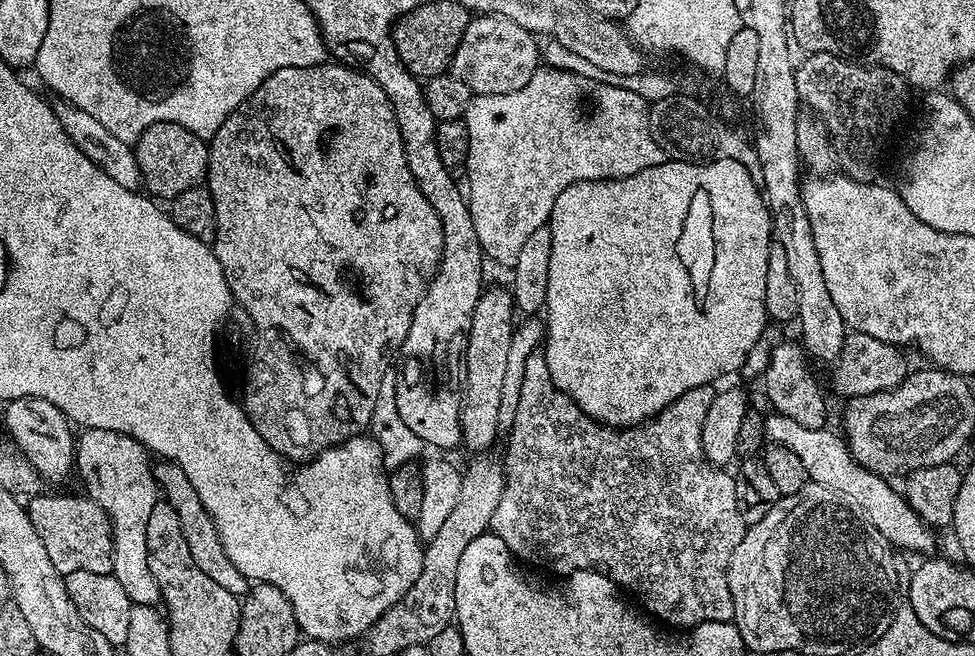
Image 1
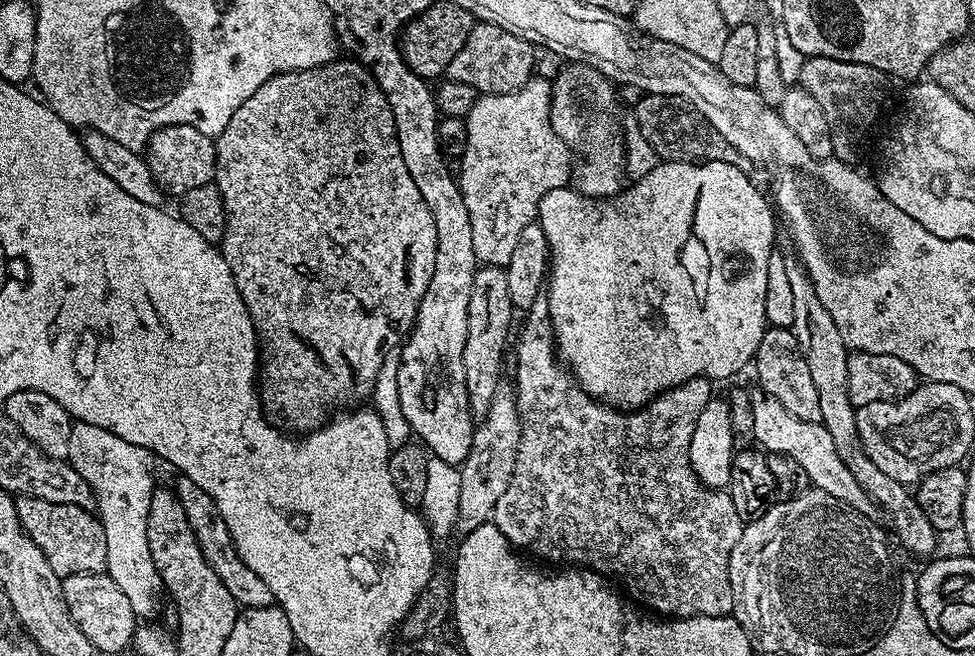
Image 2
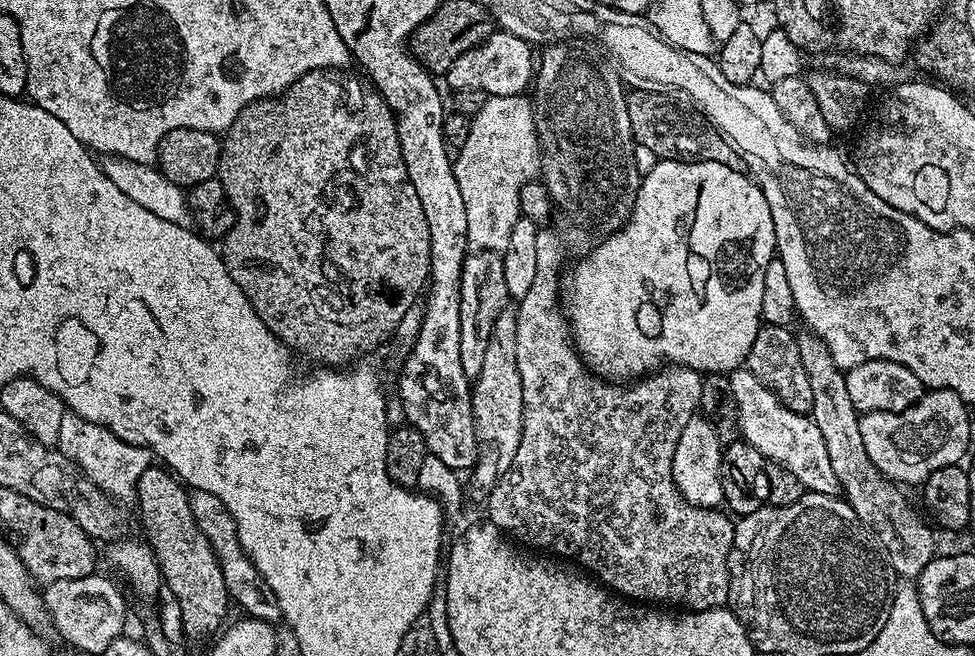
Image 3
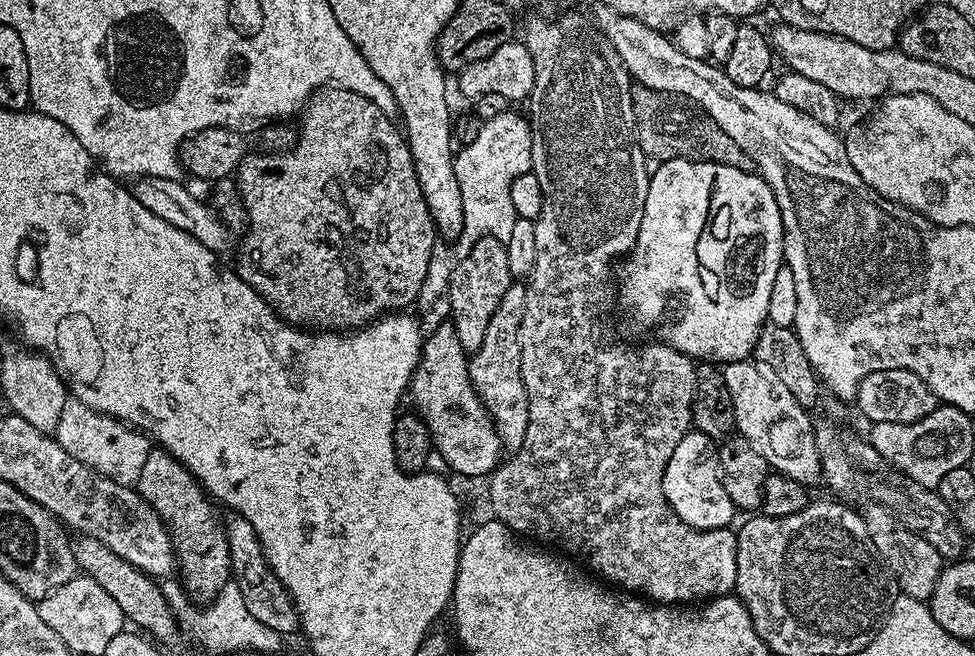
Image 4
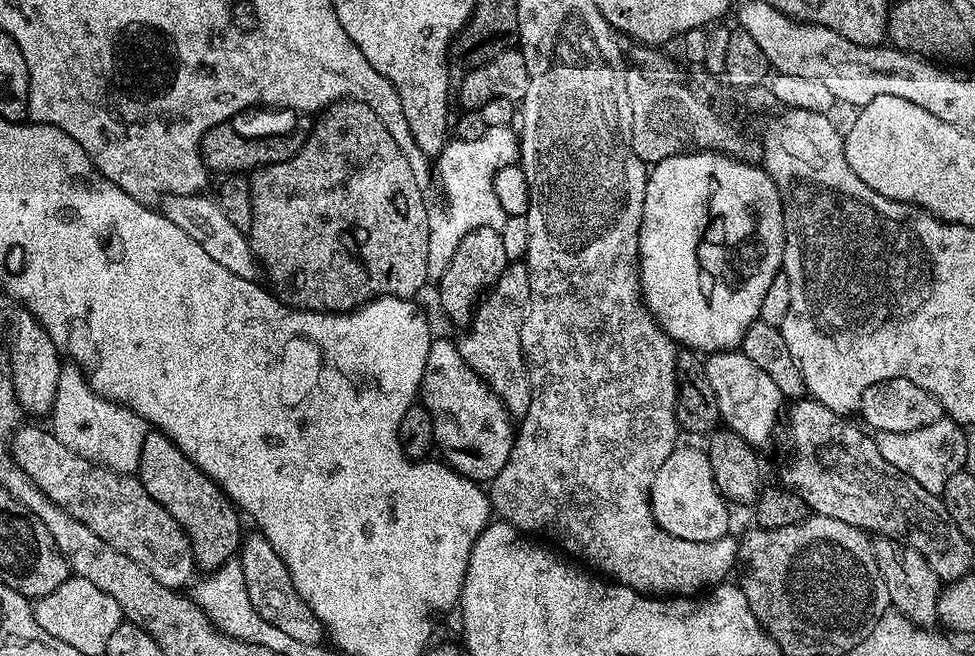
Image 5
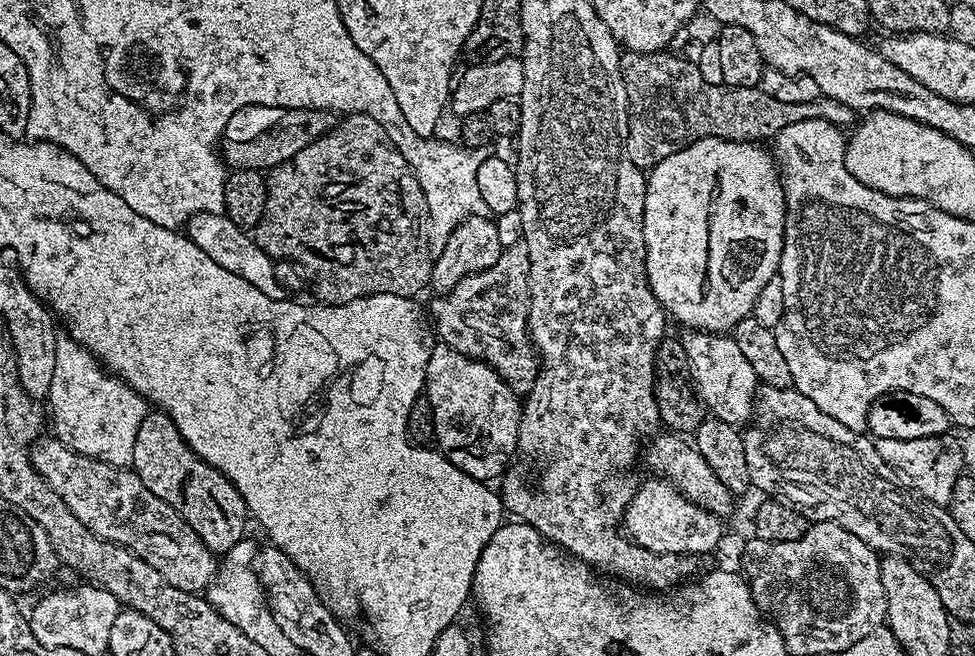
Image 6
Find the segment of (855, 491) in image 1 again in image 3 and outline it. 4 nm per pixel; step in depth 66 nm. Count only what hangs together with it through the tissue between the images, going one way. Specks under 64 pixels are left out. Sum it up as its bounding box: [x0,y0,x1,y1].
[728,366,841,495]

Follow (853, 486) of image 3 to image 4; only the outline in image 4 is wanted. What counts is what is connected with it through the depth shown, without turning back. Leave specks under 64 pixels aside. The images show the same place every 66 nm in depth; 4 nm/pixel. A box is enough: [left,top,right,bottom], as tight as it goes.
[862,506,942,602]

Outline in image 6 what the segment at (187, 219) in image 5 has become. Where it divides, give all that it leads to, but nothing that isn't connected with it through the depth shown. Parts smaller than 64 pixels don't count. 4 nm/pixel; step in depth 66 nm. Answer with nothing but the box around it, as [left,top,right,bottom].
[186,212,285,299]

